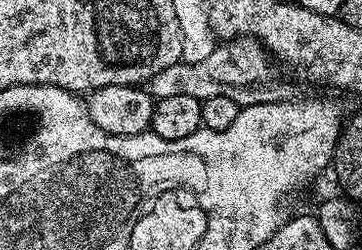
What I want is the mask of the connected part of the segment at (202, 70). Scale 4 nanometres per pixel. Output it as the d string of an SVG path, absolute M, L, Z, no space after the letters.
M232 38L223 41L221 44L215 45L212 56L207 56L205 60L200 60L200 64L188 64L187 62L181 61L176 64L172 64L168 68L164 68L164 72L156 72L156 76L152 76L148 83L148 89L150 95L153 96L155 100L159 98L167 98L168 96L196 96L197 98L211 98L212 96L228 96L228 100L236 100L236 104L239 108L243 106L251 106L252 104L268 104L269 102L279 101L280 94L278 94L278 89L281 88L282 82L278 79L279 67L276 65L275 59L272 57L269 50L262 45L261 42L257 42L254 38Z

